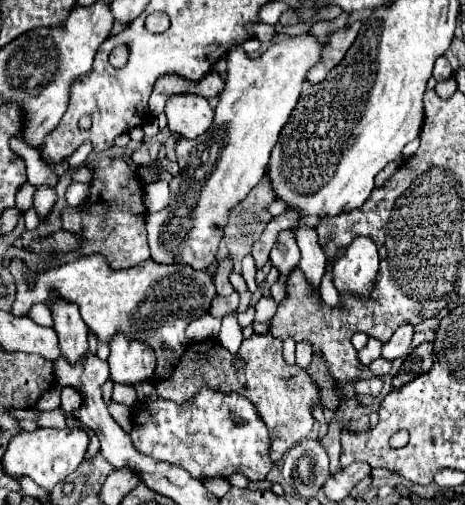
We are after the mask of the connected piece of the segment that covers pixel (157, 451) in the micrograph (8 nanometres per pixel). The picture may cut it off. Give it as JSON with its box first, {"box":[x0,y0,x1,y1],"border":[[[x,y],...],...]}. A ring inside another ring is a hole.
{"box":[130,388,274,480],"border":[[[202,388],[196,392],[194,398],[190,398],[184,404],[176,404],[172,400],[138,400],[132,406],[132,430],[130,430],[130,440],[134,448],[150,456],[158,462],[168,462],[172,466],[184,468],[192,478],[204,480],[210,476],[220,476],[228,478],[234,472],[244,474],[248,480],[266,480],[268,472],[272,470],[274,462],[270,458],[270,432],[260,418],[258,410],[254,404],[240,396],[240,394],[228,394],[212,388]]]}

